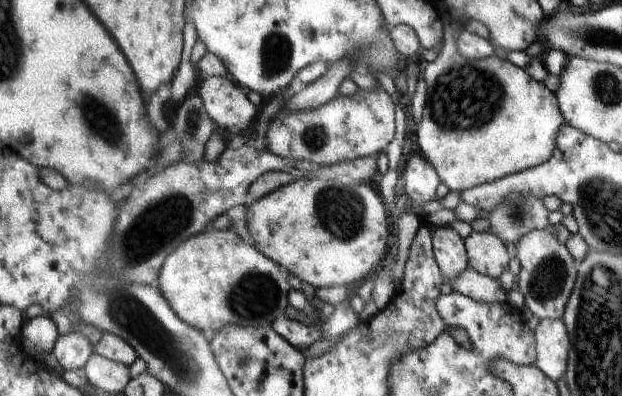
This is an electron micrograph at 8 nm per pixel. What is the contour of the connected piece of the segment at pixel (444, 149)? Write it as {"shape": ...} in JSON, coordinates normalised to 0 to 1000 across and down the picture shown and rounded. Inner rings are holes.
{"shape":[[[714,51],[714,88],[711,101],[711,121],[704,144],[688,157],[683,182],[680,182],[678,207],[685,217],[686,258],[682,268],[680,293],[672,313],[670,326],[670,359],[674,374],[680,379],[683,399],[690,414],[699,427],[699,434],[712,462],[723,482],[735,482],[740,487],[743,480],[759,477],[765,470],[793,460],[794,455],[847,429],[860,424],[863,417],[879,409],[886,399],[892,379],[892,356],[895,331],[902,323],[907,308],[905,290],[895,268],[895,245],[891,232],[884,232],[873,210],[863,207],[854,197],[844,174],[828,167],[815,149],[802,146],[793,139],[778,149],[751,149],[748,146],[733,119],[733,101],[740,88],[740,78],[746,76],[746,58],[732,51]]]}

